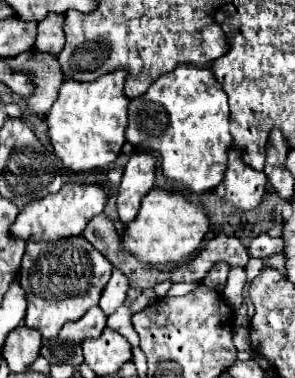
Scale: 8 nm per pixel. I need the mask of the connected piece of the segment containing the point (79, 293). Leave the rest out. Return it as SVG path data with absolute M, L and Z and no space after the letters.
M65 238L57 242L27 242L23 264L21 264L21 274L19 274L19 284L25 290L27 298L27 314L25 314L25 326L41 332L43 338L55 338L61 330L61 326L69 320L79 320L91 306L99 304L101 290L105 288L107 280L111 278L113 266L111 262L97 252L85 238Z

